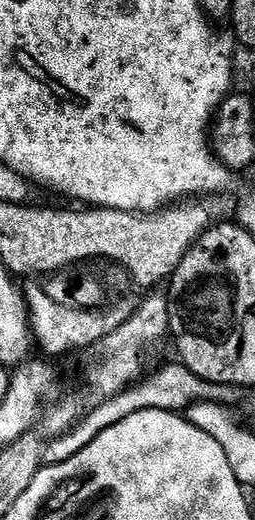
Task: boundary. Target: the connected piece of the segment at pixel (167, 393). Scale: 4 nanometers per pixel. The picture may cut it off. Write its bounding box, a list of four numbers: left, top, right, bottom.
[43,361,235,462]

